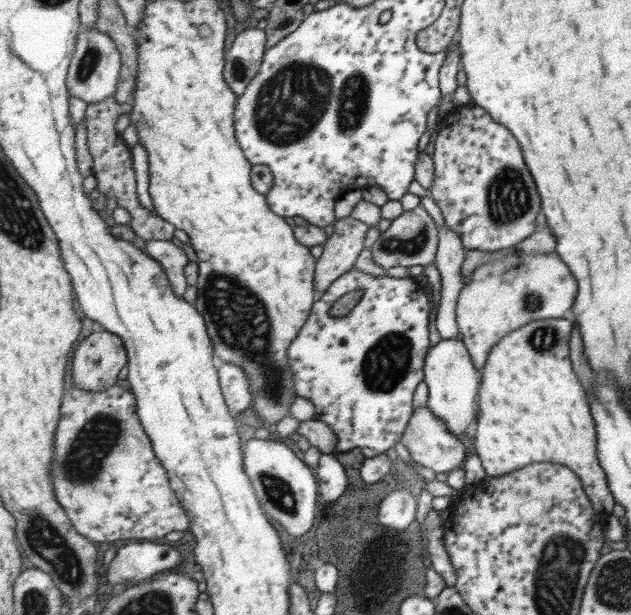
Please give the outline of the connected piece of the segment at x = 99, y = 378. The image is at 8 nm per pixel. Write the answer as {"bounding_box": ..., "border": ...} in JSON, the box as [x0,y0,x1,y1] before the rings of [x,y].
{"bounding_box":[70,331,128,391],"border":[[[113,331],[93,332],[83,339],[78,351],[72,356],[70,384],[87,391],[103,391],[115,385],[117,376],[128,363],[126,344],[121,337]]]}

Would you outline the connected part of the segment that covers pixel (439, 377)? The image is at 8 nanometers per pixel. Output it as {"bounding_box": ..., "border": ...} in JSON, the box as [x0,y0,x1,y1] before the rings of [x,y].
{"bounding_box":[426,339,482,438],"border":[[[443,339],[431,346],[426,356],[426,379],[429,387],[429,408],[436,418],[447,423],[457,438],[474,429],[479,417],[479,392],[482,388],[482,371],[475,368],[465,344],[457,339]]]}

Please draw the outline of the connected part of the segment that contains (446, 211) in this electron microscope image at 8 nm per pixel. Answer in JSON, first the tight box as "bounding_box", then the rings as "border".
{"bounding_box":[428,102,541,251],"border":[[[471,102],[447,118],[447,128],[443,120],[433,159],[435,185],[428,192],[441,209],[445,224],[461,235],[467,250],[493,251],[515,247],[536,232],[535,220],[541,212],[541,198],[523,155],[522,145],[511,129],[493,119],[486,108]]]}

